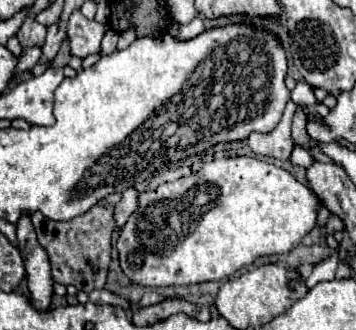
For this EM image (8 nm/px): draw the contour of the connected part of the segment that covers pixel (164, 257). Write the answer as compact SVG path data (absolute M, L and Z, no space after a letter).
M254 156L212 160L186 178L140 194L138 210L128 218L116 242L120 268L130 282L140 286L180 286L224 280L260 256L286 254L296 248L314 228L318 210L318 196L284 168Z

